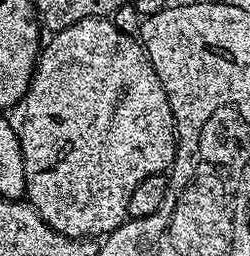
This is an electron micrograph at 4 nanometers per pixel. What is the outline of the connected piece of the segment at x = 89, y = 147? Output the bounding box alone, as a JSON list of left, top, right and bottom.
[20,18,178,240]

